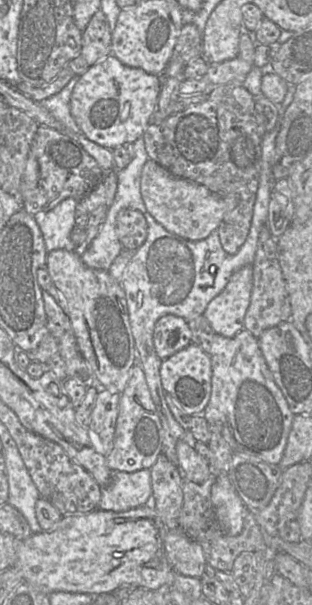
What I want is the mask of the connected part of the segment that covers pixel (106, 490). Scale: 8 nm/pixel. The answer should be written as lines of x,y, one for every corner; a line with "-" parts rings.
150,469
114,471
110,483
102,487
98,509
123,512
147,505
152,500

